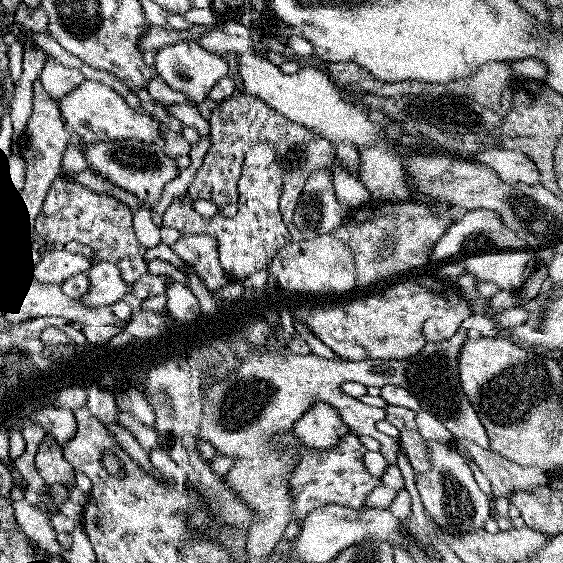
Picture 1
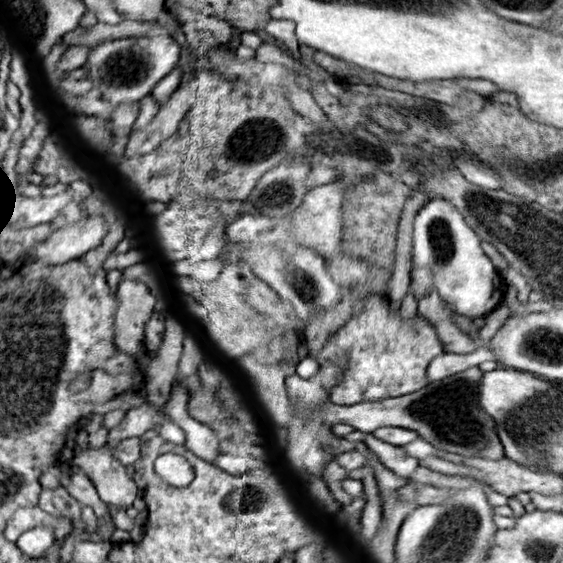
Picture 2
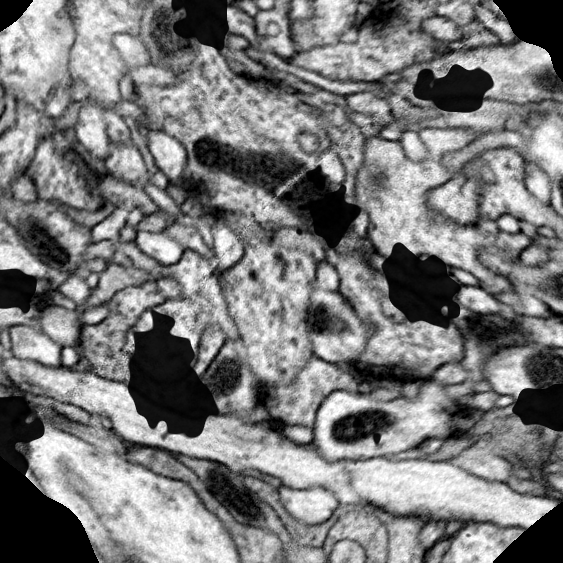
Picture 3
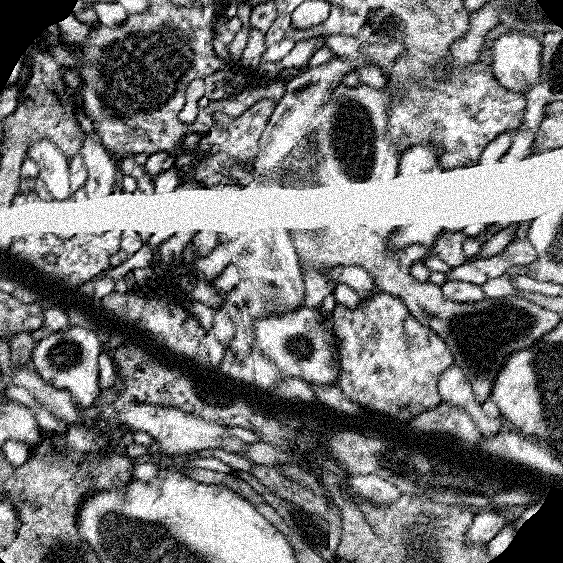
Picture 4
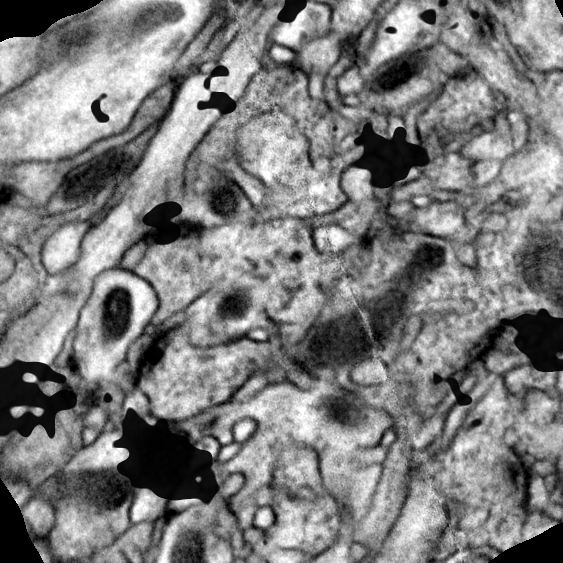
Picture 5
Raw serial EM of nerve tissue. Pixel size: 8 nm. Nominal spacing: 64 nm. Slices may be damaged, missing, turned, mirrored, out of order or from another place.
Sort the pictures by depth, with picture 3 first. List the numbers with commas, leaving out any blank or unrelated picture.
3, 5, 1, 4, 2

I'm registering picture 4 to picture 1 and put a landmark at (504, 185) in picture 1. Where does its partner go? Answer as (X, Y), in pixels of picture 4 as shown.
(374, 467)

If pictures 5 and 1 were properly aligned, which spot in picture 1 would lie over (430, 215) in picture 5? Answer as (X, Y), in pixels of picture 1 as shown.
(155, 320)

